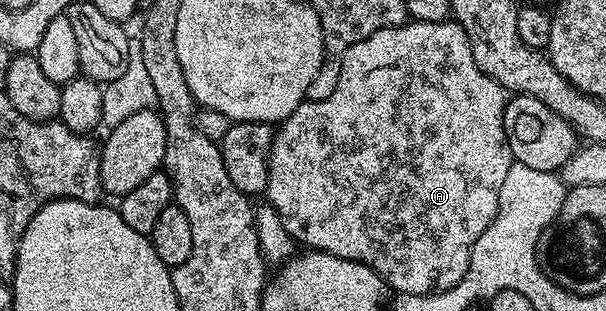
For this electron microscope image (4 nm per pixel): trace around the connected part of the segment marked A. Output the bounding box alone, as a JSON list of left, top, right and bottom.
[267,19,513,295]

